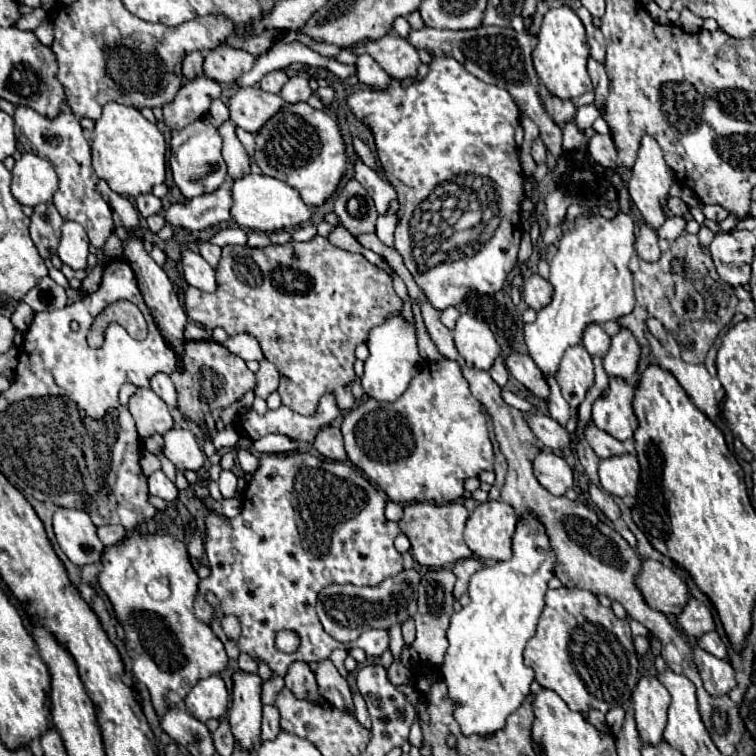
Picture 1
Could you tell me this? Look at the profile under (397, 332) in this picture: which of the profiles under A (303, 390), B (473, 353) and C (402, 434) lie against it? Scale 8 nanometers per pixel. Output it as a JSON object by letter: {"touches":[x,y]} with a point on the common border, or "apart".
{"A":{"touches":[379,323]},"B":"apart","C":{"touches":[401,393]}}

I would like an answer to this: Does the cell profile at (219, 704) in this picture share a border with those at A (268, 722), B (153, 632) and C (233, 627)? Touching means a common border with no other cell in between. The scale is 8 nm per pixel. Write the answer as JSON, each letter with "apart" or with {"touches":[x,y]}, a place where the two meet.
{"A":"apart","B":{"touches":[196,682]},"C":"apart"}

